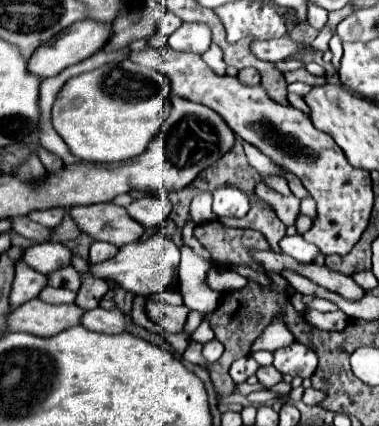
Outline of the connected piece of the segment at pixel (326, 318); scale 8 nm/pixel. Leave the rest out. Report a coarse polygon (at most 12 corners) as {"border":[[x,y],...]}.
{"border":[[308,311],[308,323],[326,331],[344,331],[350,317],[334,313]]}

